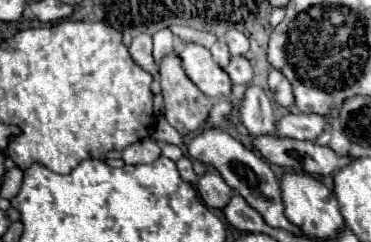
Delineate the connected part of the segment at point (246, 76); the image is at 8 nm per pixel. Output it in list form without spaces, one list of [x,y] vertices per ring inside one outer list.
[[[244,56],[230,58],[230,64],[224,70],[234,84],[248,84],[252,80],[252,68]]]

